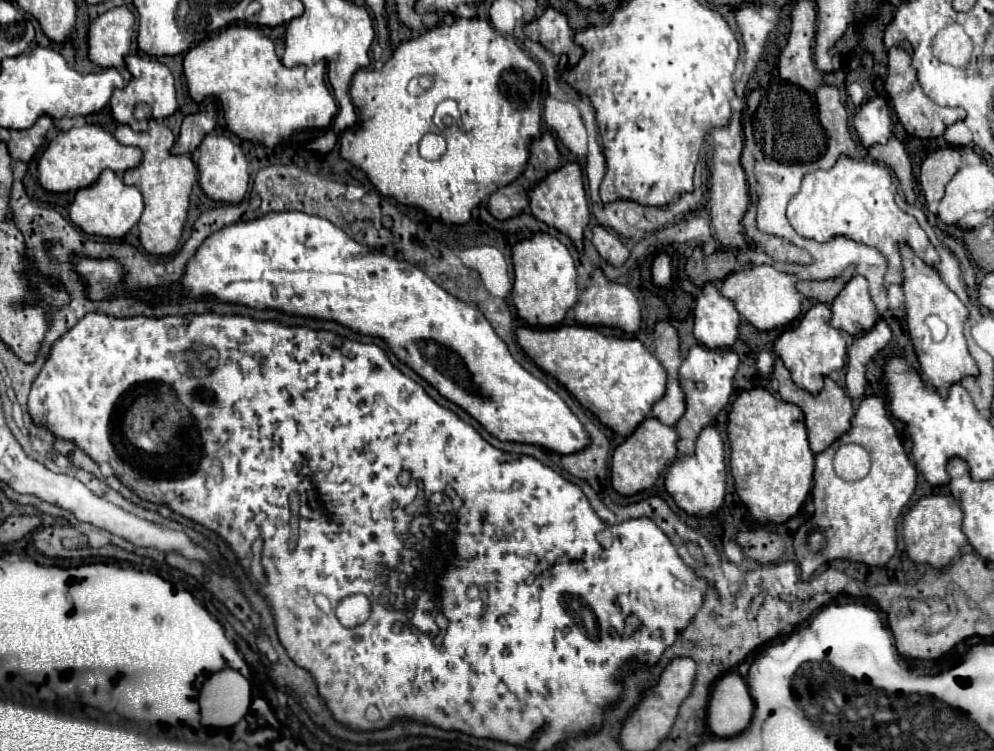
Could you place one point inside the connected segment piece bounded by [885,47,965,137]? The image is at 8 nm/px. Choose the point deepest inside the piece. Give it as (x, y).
(919, 115)

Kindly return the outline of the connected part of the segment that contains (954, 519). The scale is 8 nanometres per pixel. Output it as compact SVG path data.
M951 495L921 497L903 517L903 539L909 559L915 563L929 563L935 569L949 565L967 541L967 537L961 531L961 521L963 511Z

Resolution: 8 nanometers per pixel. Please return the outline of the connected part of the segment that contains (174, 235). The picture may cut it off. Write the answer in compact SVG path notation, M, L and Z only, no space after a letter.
M149 119L149 129L143 133L135 133L129 125L119 125L115 129L115 139L119 139L123 145L137 145L143 151L143 161L135 169L127 169L123 173L123 181L127 185L137 185L143 193L145 211L139 219L141 245L151 255L169 255L177 249L183 225L187 221L189 195L197 179L197 167L187 155L171 155L175 137L169 127L155 119Z

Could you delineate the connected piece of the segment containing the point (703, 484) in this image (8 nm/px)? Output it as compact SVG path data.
M707 425L707 427L703 427L703 431L697 439L695 453L677 457L669 465L669 471L665 477L665 489L675 499L675 503L681 509L685 509L689 515L711 515L711 513L719 511L723 505L725 483L727 483L727 471L725 471L723 439L715 425Z

